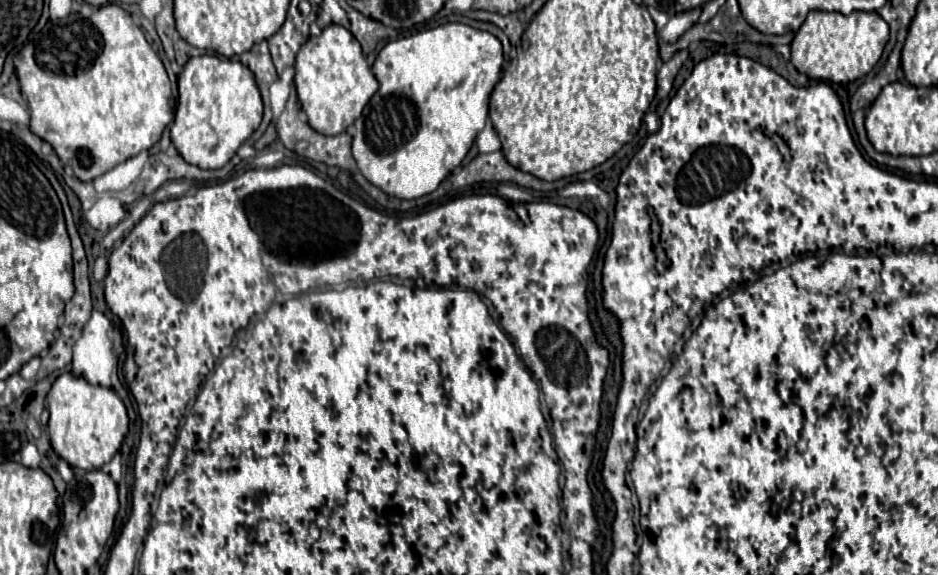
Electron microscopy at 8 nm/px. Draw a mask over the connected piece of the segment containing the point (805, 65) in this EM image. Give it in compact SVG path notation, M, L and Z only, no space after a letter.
M811 10L797 30L797 44L795 38L791 42L791 62L809 78L847 84L863 78L877 64L887 40L889 26L877 12L853 12L845 16L841 12Z

